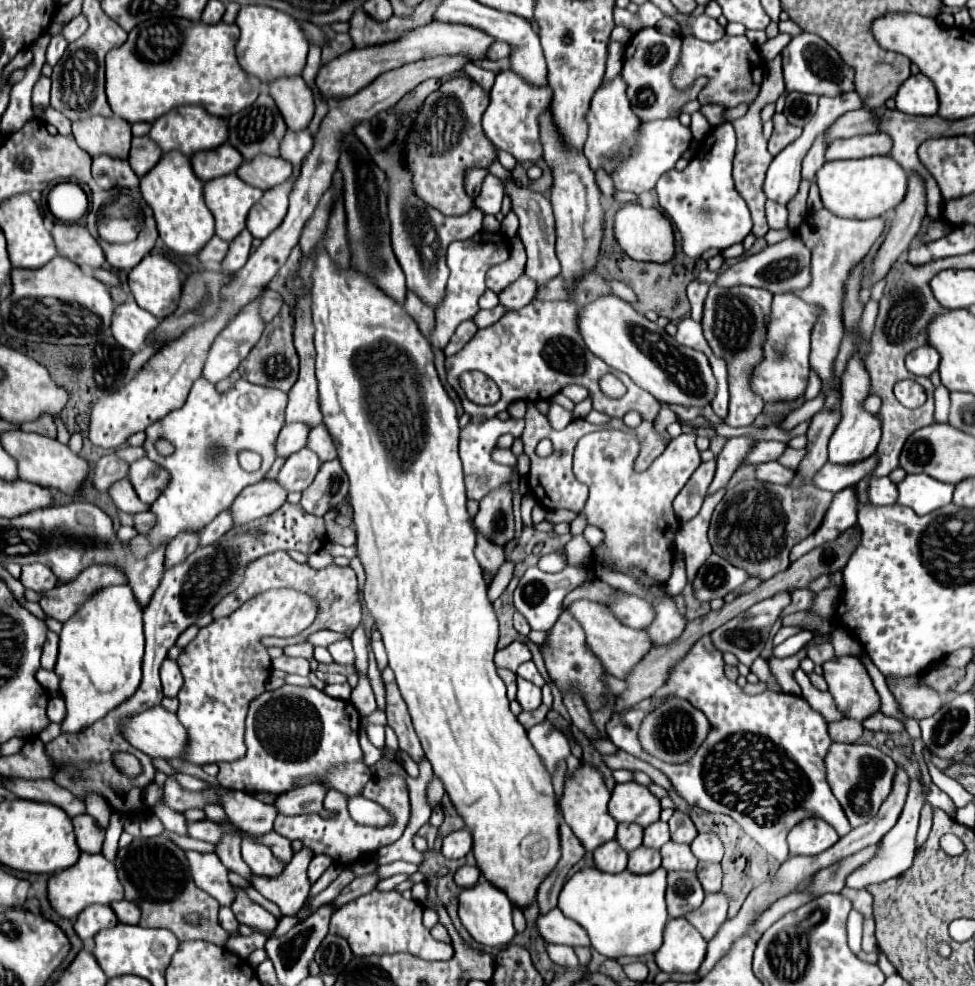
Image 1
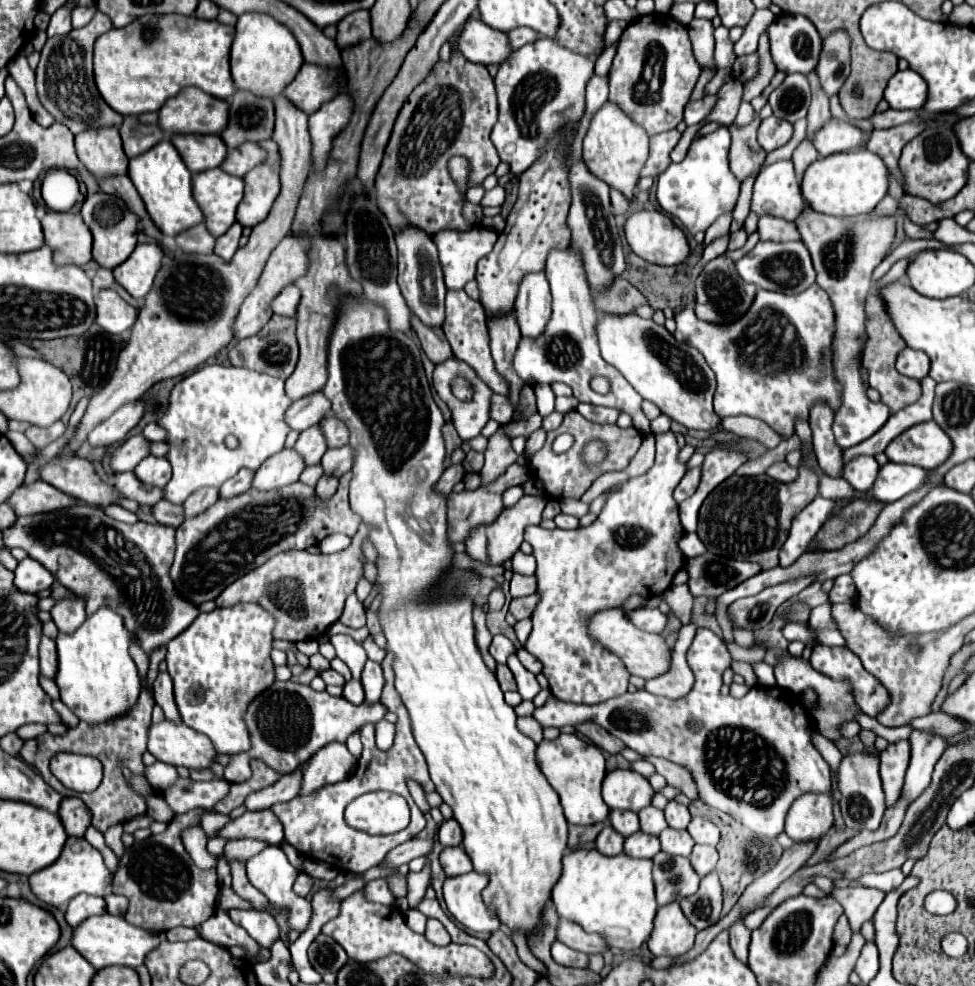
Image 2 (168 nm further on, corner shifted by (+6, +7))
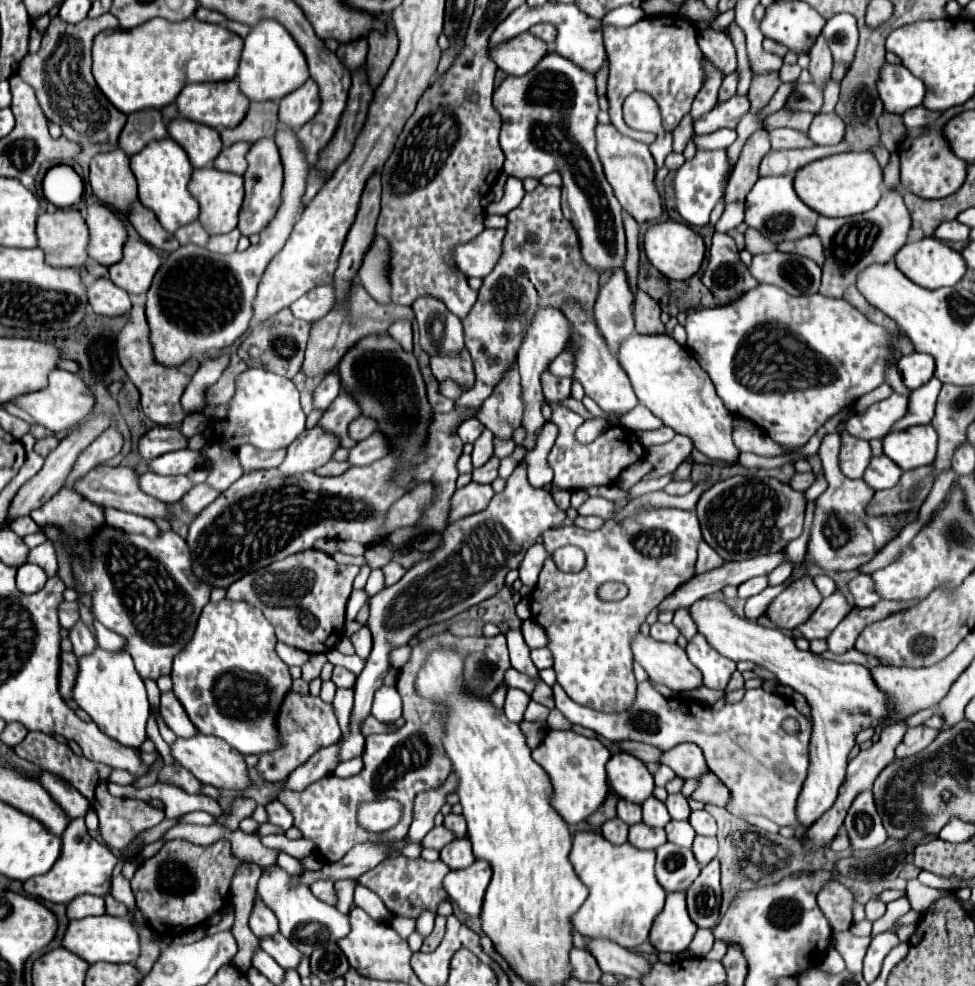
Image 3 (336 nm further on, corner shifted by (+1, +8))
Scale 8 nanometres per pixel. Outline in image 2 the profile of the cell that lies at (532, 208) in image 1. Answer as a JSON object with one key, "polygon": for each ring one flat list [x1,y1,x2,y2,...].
{"polygon":[[546,272,526,274,516,296,516,314,522,334,538,336,550,318,550,284]]}

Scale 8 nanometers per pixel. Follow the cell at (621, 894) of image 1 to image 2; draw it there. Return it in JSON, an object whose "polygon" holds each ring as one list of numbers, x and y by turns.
{"polygon":[[584,848,568,852,562,858,562,876,552,888,552,902,560,918,582,924,586,932,600,934,610,948,636,950,652,934,658,910,652,860,632,860,626,854,608,858]]}

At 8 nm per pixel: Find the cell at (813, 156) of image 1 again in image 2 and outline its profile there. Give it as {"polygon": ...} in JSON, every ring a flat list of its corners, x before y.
{"polygon":[[810,72,808,80,812,84,812,104,808,110,808,136,806,136,806,140,812,142,814,134,832,118,832,114,830,114,830,104,828,104,826,94,820,92,818,76,814,72]]}

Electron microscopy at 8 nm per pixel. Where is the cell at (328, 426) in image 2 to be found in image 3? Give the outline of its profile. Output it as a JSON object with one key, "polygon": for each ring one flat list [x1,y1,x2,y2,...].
{"polygon":[[361,415,359,419,355,419,351,425,349,425,349,437,353,437,355,441,361,441,365,439,369,433,373,433,377,427,377,421,375,419,369,419,365,415]]}

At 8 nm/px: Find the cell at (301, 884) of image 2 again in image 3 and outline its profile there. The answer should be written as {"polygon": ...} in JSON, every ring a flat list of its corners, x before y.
{"polygon":[[317,881,311,885,311,891,317,899,321,899,323,903,327,905,337,905,337,895,335,895,335,889,333,889,333,883,329,881]]}

